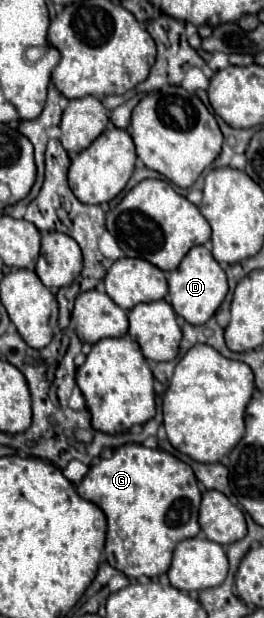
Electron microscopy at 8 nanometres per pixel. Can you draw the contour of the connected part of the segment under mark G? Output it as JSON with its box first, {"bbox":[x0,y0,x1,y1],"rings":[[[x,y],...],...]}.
{"bbox":[76,443,200,579],"rings":[[[138,443],[122,445],[112,457],[92,465],[76,489],[80,497],[96,503],[106,513],[106,559],[130,579],[142,575],[152,579],[166,573],[176,543],[196,537],[200,531],[198,481],[186,463],[162,449],[148,449]]]}

